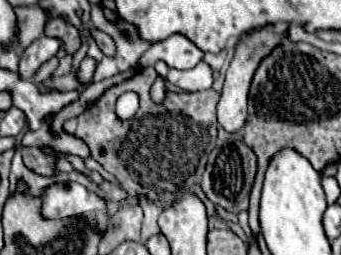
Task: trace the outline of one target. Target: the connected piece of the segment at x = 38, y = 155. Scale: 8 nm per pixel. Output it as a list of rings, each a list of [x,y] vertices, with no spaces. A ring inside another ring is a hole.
[[[22,146],[22,158],[24,158],[24,164],[40,174],[40,176],[54,176],[58,174],[58,168],[56,168],[56,156],[52,154],[46,154],[42,148],[28,148],[28,146]]]

